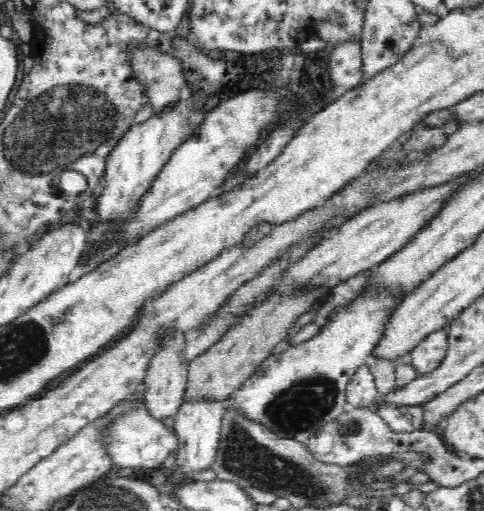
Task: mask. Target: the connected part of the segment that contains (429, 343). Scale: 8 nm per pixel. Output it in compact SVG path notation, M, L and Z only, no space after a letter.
M440 327L439 330L431 331L410 352L408 361L417 369L418 374L425 374L439 366L447 352L448 338L449 332Z

